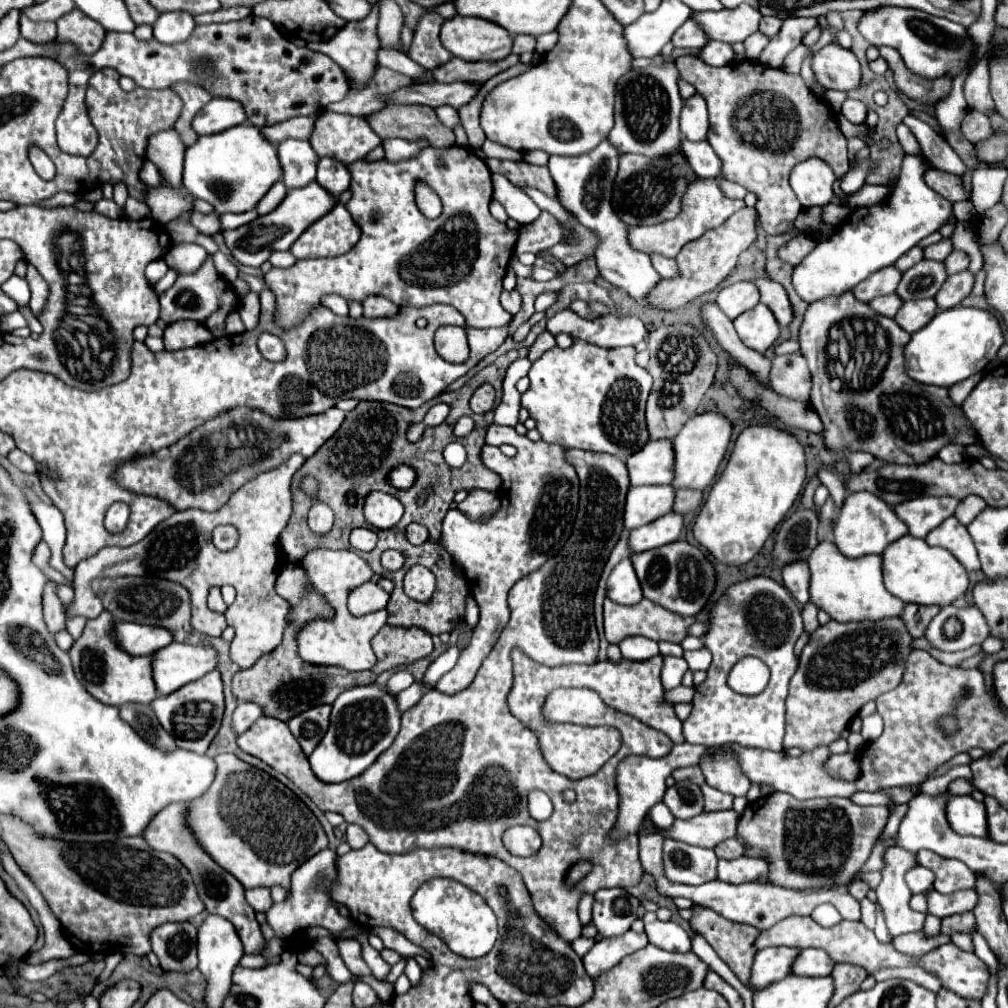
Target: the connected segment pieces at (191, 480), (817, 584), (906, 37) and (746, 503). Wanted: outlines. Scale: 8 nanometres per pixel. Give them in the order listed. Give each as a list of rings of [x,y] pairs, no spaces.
[[[240,407],[210,419],[210,423],[204,423],[204,427],[198,427],[192,431],[192,435],[186,435],[172,447],[124,463],[118,469],[116,479],[130,491],[166,499],[178,511],[190,507],[216,511],[238,487],[258,477],[260,473],[278,467],[290,455],[298,453],[302,457],[312,457],[318,447],[338,431],[344,415],[346,413],[342,409],[330,407],[324,413],[290,421],[268,419],[268,415],[260,411]]]
[[[822,541],[808,557],[810,565],[810,603],[826,611],[834,621],[884,619],[884,615],[900,615],[904,601],[890,595],[882,583],[882,557],[864,555],[848,559],[836,551],[832,541]]]
[[[876,7],[864,11],[858,31],[866,41],[876,47],[888,45],[898,49],[904,63],[910,71],[922,77],[942,77],[942,75],[958,75],[970,61],[974,51],[974,43],[968,37],[966,29],[950,19],[934,17],[918,9],[904,9],[904,7]]]
[[[768,425],[746,427],[730,453],[728,465],[710,489],[694,523],[694,539],[720,563],[748,563],[794,505],[806,479],[802,445],[788,433]]]

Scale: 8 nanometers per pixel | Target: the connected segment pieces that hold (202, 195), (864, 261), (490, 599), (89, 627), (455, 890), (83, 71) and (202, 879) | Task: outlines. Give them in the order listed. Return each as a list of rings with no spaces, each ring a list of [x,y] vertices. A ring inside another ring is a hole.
[[[248,123],[230,127],[230,129],[214,133],[214,135],[198,137],[198,141],[186,149],[184,181],[182,181],[184,187],[194,197],[212,203],[212,207],[220,215],[222,213],[244,213],[244,211],[254,209],[258,205],[258,201],[266,195],[266,191],[272,187],[272,183],[276,183],[278,179],[280,179],[280,161],[276,155],[276,147],[260,135],[260,129],[256,129]]]
[[[906,155],[900,171],[900,181],[884,203],[854,209],[850,213],[852,219],[836,227],[832,237],[820,241],[816,249],[800,265],[794,267],[792,285],[802,301],[814,303],[852,291],[868,275],[894,265],[894,261],[910,251],[920,239],[934,233],[946,223],[946,219],[952,215],[952,203],[936,195],[936,191],[932,191],[924,183],[922,175],[926,167],[922,165],[922,159]]]
[[[496,423],[490,425],[488,431],[502,443],[514,445],[520,455],[506,461],[504,453],[498,447],[492,447],[492,441],[488,441],[482,449],[482,463],[502,479],[498,489],[500,509],[492,513],[492,517],[484,517],[480,521],[472,521],[460,509],[450,509],[444,517],[442,537],[438,543],[462,567],[474,599],[480,599],[480,621],[476,625],[472,643],[460,653],[456,667],[436,683],[436,691],[444,695],[454,695],[472,683],[476,671],[492,651],[510,619],[506,601],[508,591],[518,579],[540,569],[564,547],[572,535],[578,513],[578,477],[574,467],[564,461],[562,447],[546,441],[530,441],[528,437],[518,435],[514,427],[500,427]]]
[[[102,613],[98,619],[88,619],[84,633],[80,639],[74,641],[68,655],[74,665],[74,673],[84,689],[90,691],[92,697],[106,705],[120,707],[124,703],[152,703],[156,695],[156,685],[152,683],[152,669],[150,669],[150,657],[132,657],[120,653],[116,645],[112,645],[112,639],[108,639],[108,627],[112,627],[114,619],[108,613]]]
[[[430,879],[413,895],[410,902],[415,920],[444,939],[444,943],[458,955],[475,959],[486,955],[496,941],[496,915],[488,909],[486,901],[452,879]],[[450,933],[450,935],[448,935]],[[462,949],[462,951],[460,951]]]
[[[256,15],[230,23],[198,25],[184,43],[174,45],[162,45],[156,39],[142,41],[134,33],[118,31],[106,31],[100,49],[92,55],[84,55],[74,43],[50,41],[50,45],[56,47],[56,61],[66,67],[70,79],[68,97],[56,119],[56,133],[58,145],[72,155],[90,155],[98,145],[98,131],[88,117],[84,93],[94,71],[102,67],[114,67],[144,89],[164,89],[180,81],[204,87],[212,97],[238,101],[248,121],[256,127],[300,115],[316,115],[320,109],[348,95],[348,79],[342,67],[324,53],[296,47],[280,35],[272,21]]]
[[[186,803],[168,805],[164,811],[160,811],[160,815],[156,815],[156,819],[152,819],[152,823],[148,825],[148,831],[144,831],[144,839],[156,851],[166,851],[166,853],[176,855],[188,867],[188,871],[192,871],[192,877],[196,879],[198,895],[204,901],[206,911],[212,915],[220,915],[220,917],[228,919],[236,927],[236,931],[244,943],[246,955],[260,955],[262,947],[264,947],[264,935],[260,931],[260,925],[256,921],[252,907],[244,899],[244,887],[240,885],[240,881],[236,881],[236,877],[232,877],[228,871],[224,871],[220,865],[216,865],[204,853],[204,849],[200,849],[196,839],[192,839],[192,833],[184,825],[184,811],[186,811]]]

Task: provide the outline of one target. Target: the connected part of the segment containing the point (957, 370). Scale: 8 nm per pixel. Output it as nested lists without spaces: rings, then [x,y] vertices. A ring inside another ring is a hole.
[[[954,307],[938,311],[936,317],[916,331],[904,347],[906,375],[918,383],[952,387],[974,373],[986,369],[988,363],[996,363],[996,353],[1002,347],[1004,337],[998,319],[976,307]]]

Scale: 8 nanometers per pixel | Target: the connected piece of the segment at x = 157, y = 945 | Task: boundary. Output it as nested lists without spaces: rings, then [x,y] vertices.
[[[164,923],[152,931],[152,951],[160,959],[162,971],[190,973],[198,967],[196,927],[186,923]]]

